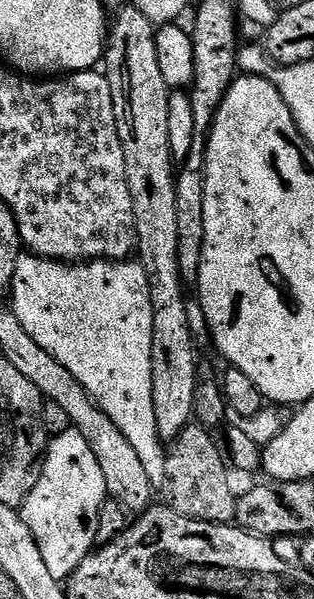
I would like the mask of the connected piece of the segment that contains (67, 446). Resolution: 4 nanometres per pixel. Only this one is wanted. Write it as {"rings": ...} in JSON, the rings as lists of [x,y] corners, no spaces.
{"rings":[[[76,429],[54,436],[42,460],[39,481],[25,498],[23,518],[35,541],[51,577],[68,580],[75,569],[94,550],[97,517],[107,503],[103,473],[86,439]]]}

